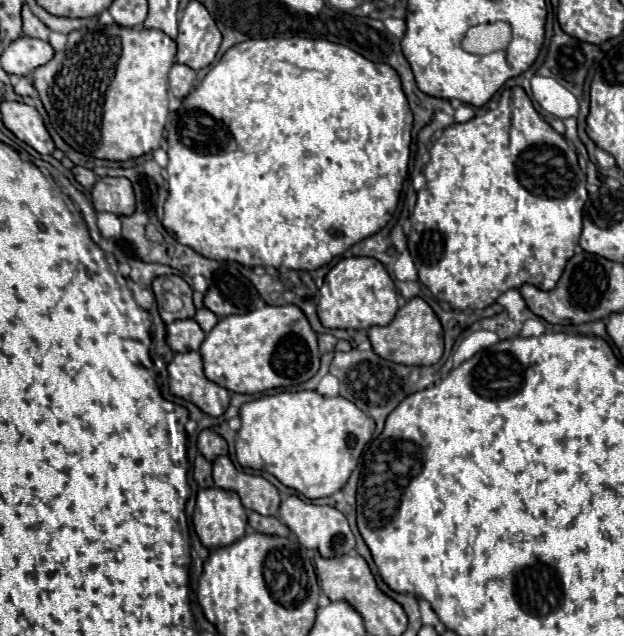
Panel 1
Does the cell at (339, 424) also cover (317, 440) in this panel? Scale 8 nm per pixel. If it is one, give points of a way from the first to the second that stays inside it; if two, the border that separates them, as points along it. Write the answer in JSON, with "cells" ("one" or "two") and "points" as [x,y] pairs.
{"cells":"one","points":[[339,428]]}

